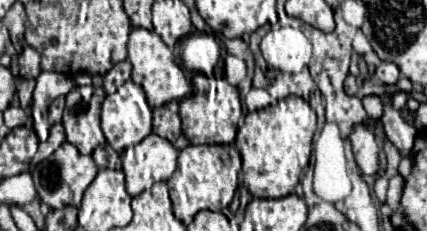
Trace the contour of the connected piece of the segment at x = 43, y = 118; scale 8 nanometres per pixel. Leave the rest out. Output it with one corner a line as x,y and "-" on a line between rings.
40,72
40,76
36,78
31,114
34,131
40,140
46,140
46,136
49,136
48,106
52,104
54,98
68,94
72,88
74,88
72,78
66,74
60,74
60,72

